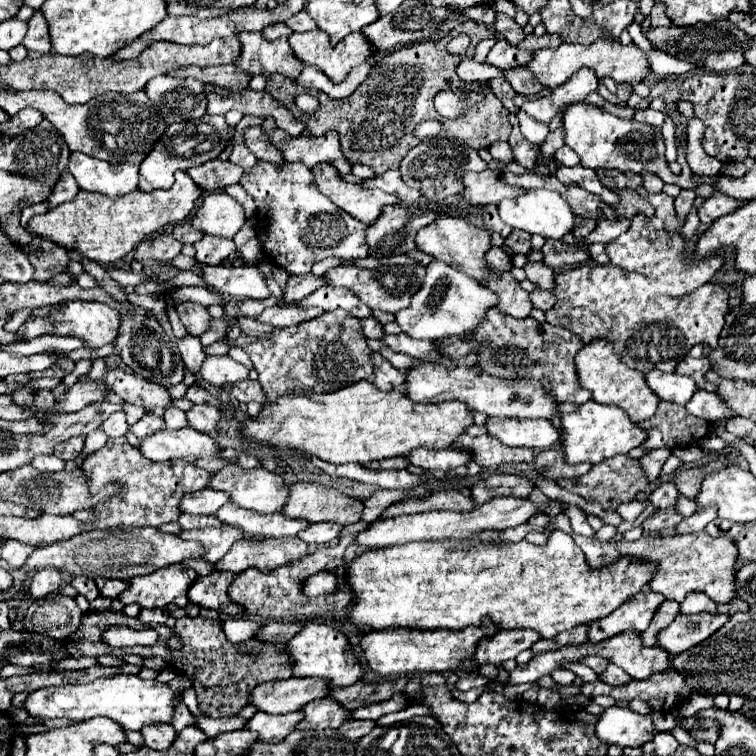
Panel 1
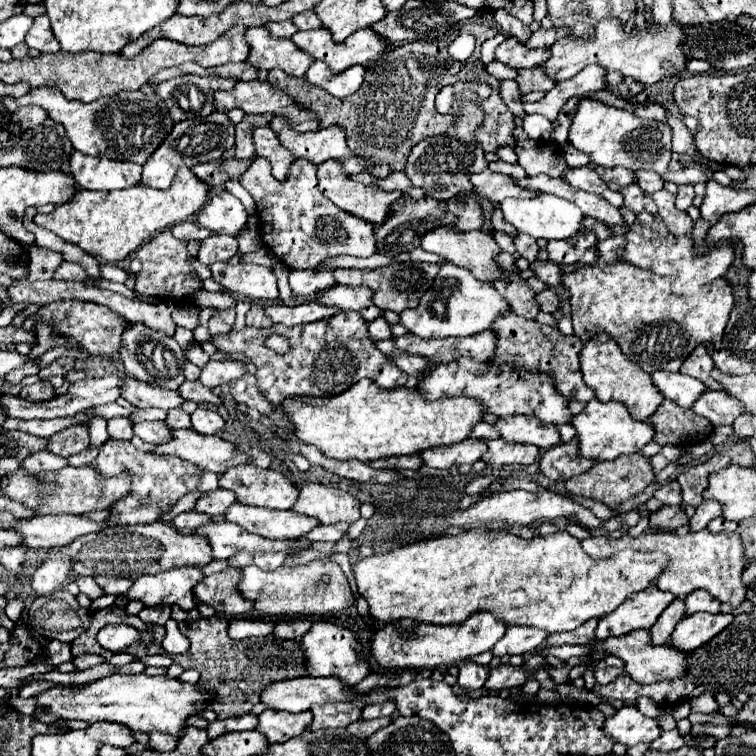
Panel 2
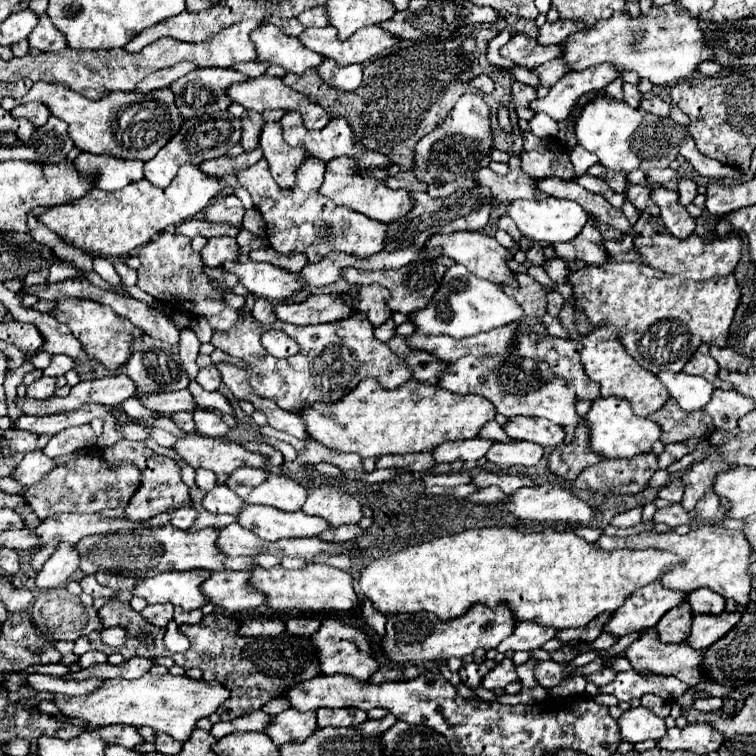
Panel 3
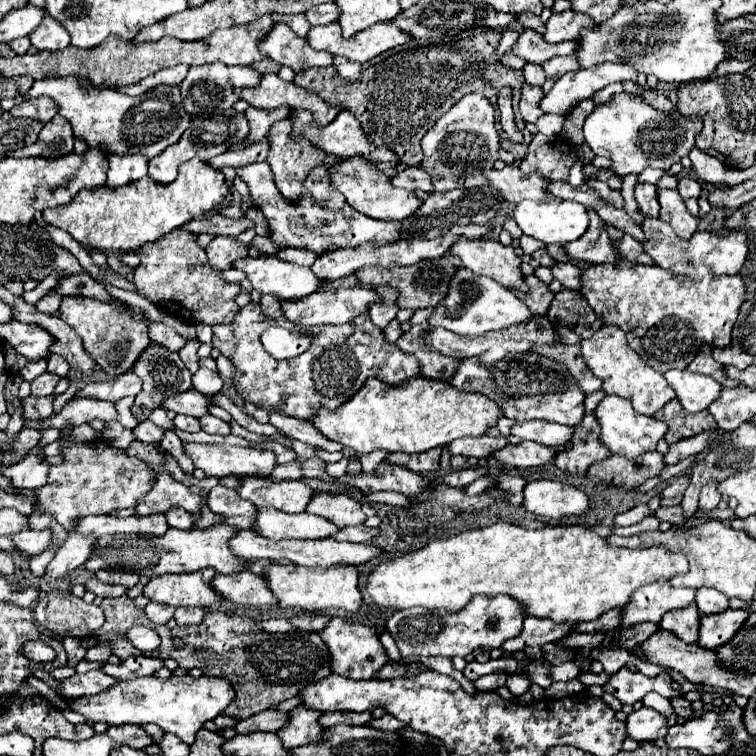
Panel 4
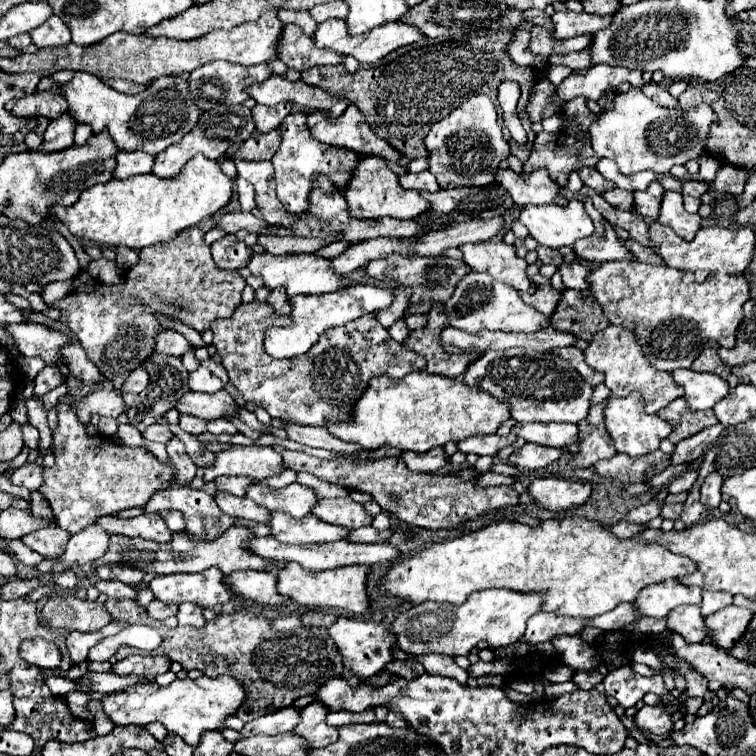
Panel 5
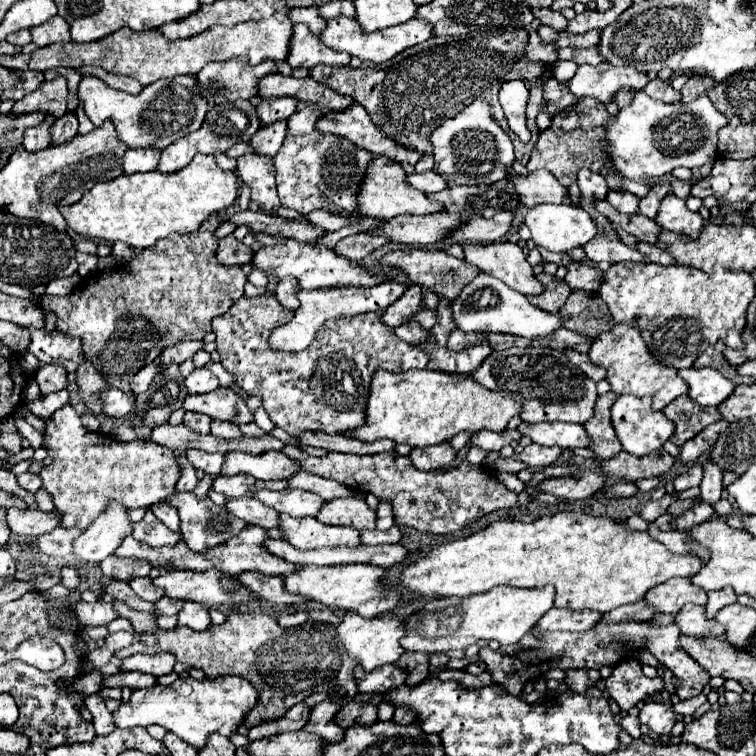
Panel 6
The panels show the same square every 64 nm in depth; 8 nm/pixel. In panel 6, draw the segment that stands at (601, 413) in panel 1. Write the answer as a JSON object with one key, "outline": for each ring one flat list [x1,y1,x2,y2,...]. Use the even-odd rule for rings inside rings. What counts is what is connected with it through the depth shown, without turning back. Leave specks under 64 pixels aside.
{"outline":[[632,394,620,396,612,406,612,424,616,428,618,440,624,448,624,452,634,456,646,456,658,448,664,446,666,440,674,434,674,422,664,416,664,412,652,410,652,398,638,398]]}

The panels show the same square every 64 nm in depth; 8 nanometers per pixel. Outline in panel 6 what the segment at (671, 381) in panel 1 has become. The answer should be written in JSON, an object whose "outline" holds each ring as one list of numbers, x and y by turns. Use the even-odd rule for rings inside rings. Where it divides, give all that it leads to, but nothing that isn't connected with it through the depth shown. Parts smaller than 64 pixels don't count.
{"outline":[[688,368,678,372,690,386,688,396,700,406,718,406,722,404,736,388,736,384,724,378,714,368]]}

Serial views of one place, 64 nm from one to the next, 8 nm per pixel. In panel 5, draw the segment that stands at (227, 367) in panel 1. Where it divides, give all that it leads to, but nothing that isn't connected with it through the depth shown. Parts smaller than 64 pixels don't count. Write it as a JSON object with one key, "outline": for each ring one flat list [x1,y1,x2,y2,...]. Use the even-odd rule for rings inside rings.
{"outline":[[198,366,194,372,190,372,188,376,188,386,194,392,216,392,220,390,224,384,220,382,220,378,216,378,208,368]]}

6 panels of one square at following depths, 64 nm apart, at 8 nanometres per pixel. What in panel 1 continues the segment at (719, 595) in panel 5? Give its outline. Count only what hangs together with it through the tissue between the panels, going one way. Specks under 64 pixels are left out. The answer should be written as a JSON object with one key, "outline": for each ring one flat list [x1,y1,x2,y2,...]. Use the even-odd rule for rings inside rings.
{"outline":[[692,592,686,596,686,600,682,602,682,612,684,614,694,614,694,612,710,612,716,614,716,602,712,602,704,592]]}

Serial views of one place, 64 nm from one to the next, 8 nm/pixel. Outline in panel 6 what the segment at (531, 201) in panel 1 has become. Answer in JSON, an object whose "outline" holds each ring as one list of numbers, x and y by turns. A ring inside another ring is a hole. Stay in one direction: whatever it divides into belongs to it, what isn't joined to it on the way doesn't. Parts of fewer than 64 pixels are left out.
{"outline":[[577,182,569,188,572,204,556,206,556,204,540,204,532,208,526,216,526,226,532,232,532,240,536,246,542,246,550,252,568,252,572,248,580,248,586,242,590,242,594,236,600,236,602,230,594,224,590,214,580,206,580,191]]}

